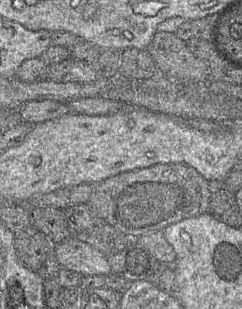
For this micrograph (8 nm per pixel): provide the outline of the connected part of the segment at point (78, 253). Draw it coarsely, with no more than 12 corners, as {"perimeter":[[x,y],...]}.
{"perimeter":[[71,236],[53,245],[61,268],[111,274],[108,256]]}

